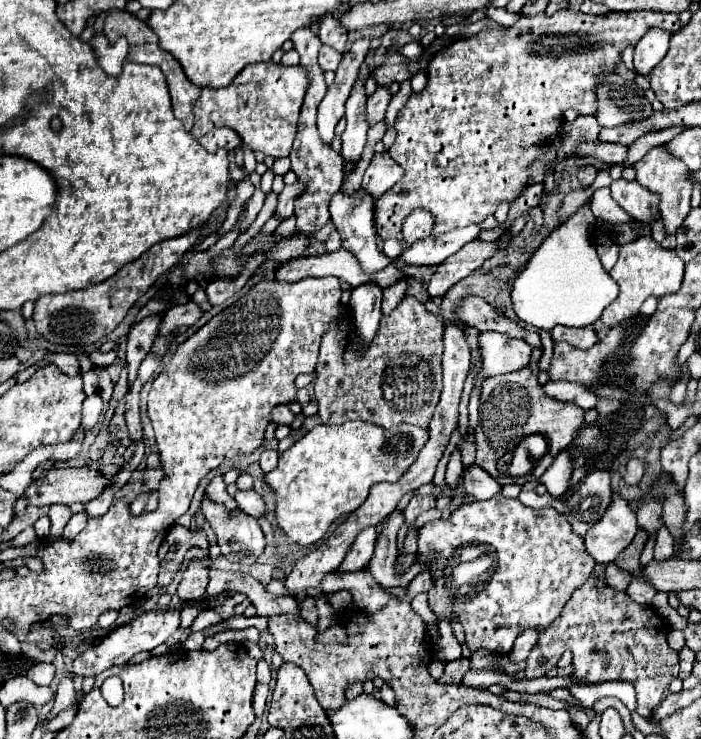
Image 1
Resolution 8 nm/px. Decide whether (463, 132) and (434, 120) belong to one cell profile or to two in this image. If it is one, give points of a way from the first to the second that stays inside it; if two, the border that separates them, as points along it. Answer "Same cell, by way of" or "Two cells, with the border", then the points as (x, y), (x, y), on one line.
Same cell, by way of (449, 121)

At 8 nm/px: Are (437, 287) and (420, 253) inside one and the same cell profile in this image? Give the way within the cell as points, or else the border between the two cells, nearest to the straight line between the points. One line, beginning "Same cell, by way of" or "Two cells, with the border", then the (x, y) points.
Two cells, with the border (434, 267), (446, 262), (450, 255), (455, 255), (470, 241), (477, 239)

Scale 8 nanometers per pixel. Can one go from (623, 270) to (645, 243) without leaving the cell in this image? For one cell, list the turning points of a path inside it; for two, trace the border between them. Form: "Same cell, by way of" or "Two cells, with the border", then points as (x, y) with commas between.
Same cell, by way of (641, 264)

